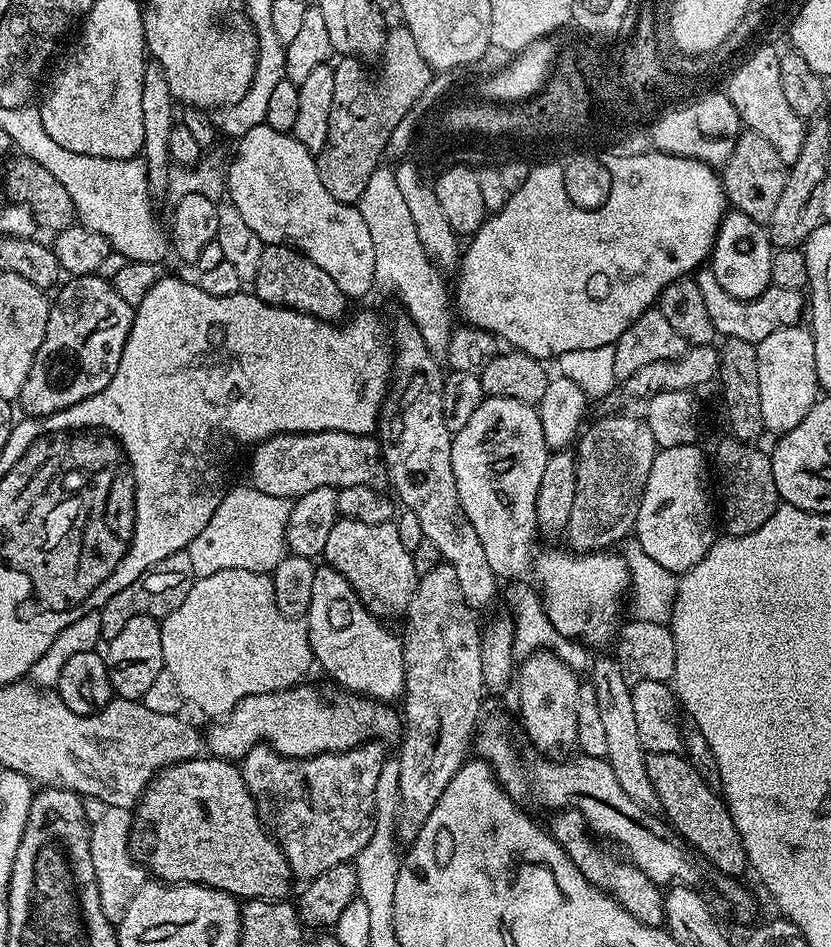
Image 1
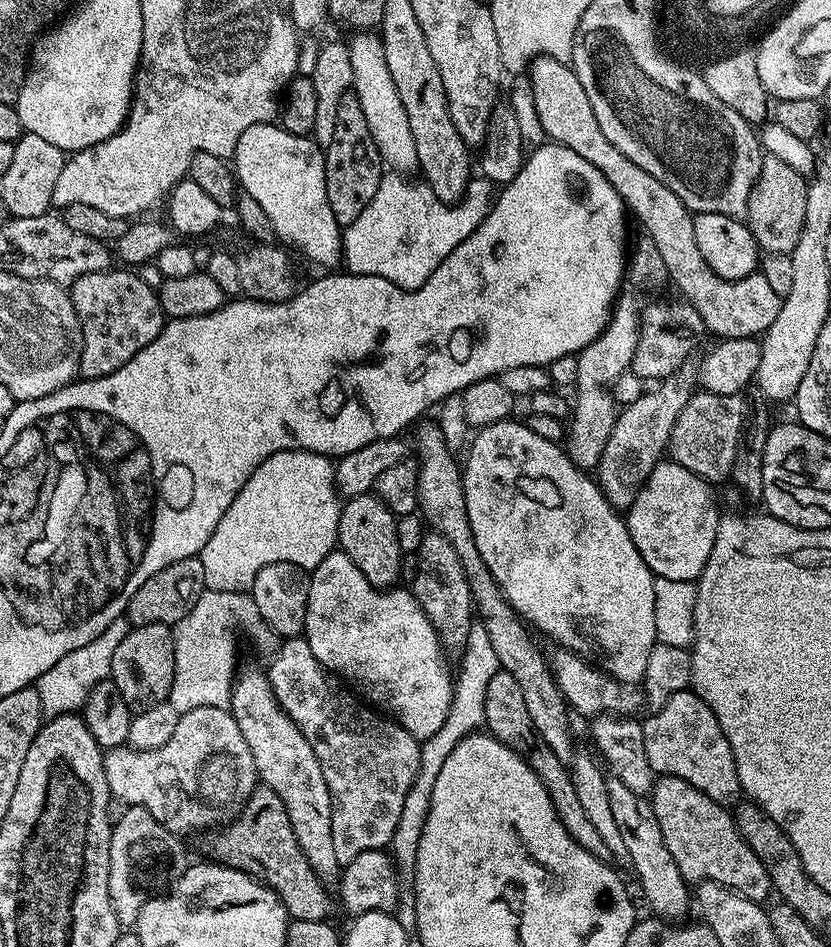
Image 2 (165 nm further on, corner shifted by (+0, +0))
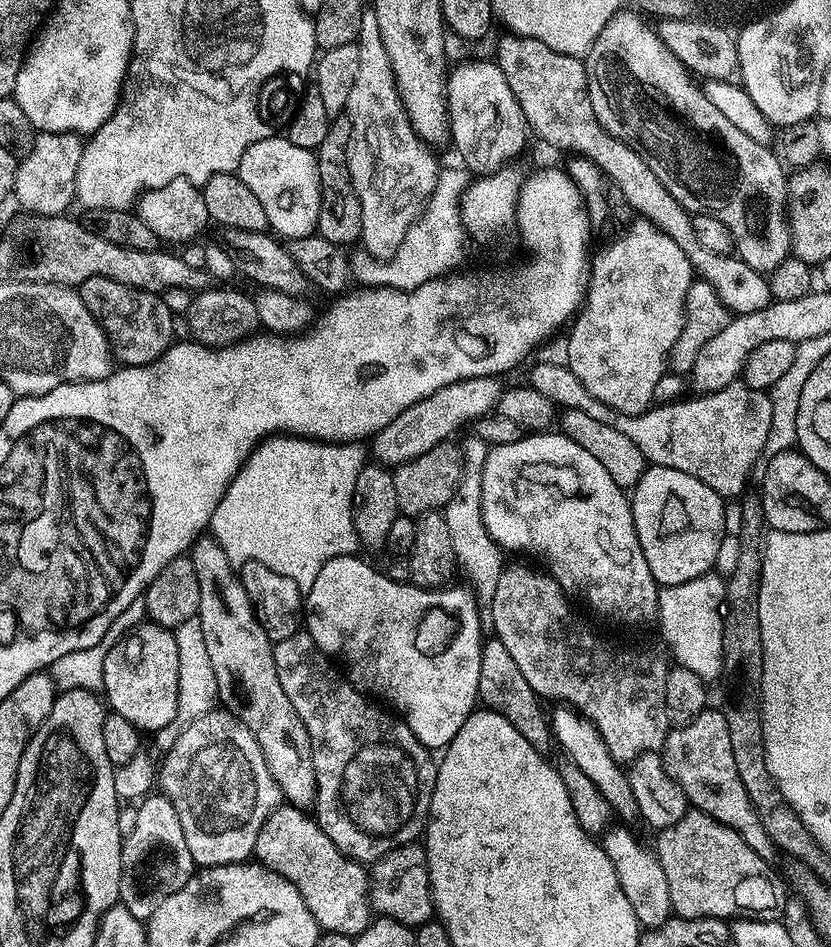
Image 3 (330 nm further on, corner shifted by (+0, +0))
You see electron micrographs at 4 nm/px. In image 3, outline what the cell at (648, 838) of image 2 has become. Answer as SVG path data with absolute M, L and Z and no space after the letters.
M556 706L550 712L550 727L552 729L552 738L555 747L560 747L565 752L567 759L574 766L578 766L578 770L582 770L582 774L586 774L586 778L590 778L590 782L594 782L594 786L598 786L598 790L602 794L602 798L606 798L606 802L610 802L613 813L617 817L620 816L621 821L632 822L628 820L636 820L639 817L638 802L634 802L634 790L630 790L630 782L628 781L628 773L610 754L610 750L606 750L606 742L602 742L602 738L598 734L598 730L586 719L581 716L575 708L571 706Z

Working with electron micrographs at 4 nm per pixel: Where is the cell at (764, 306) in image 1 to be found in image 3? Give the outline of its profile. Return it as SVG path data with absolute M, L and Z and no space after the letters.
M505 35L496 44L494 61L501 68L511 93L518 100L531 135L545 140L552 148L561 148L565 154L585 156L604 170L618 186L629 209L634 208L638 211L636 213L659 225L666 235L678 242L678 246L682 246L699 279L714 286L718 298L722 298L729 313L738 316L754 314L754 310L762 310L772 303L765 275L746 266L746 262L742 262L735 254L714 254L705 250L698 243L698 238L694 238L690 213L672 197L666 186L662 186L662 182L658 182L654 170L650 170L650 166L646 166L646 162L642 162L642 158L638 158L638 154L634 154L634 150L630 150L626 142L614 138L614 134L607 132L602 122L598 122L594 106L590 102L588 75L583 59L550 50L546 42L538 42L534 38Z

